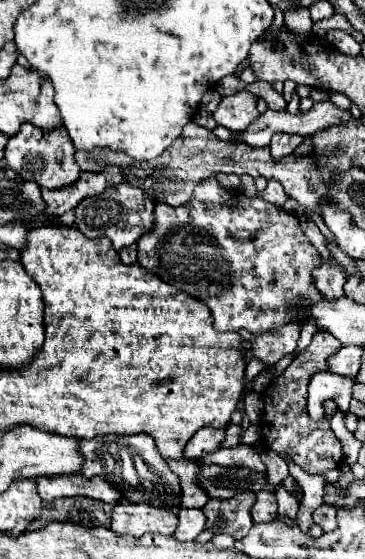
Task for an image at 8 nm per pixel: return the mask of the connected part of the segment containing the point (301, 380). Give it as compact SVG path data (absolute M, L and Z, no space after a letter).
M316 332L310 346L300 352L292 364L264 390L264 420L262 420L262 444L270 450L290 456L304 472L322 474L324 470L338 468L342 462L342 444L330 428L330 418L336 412L334 402L324 402L324 418L314 422L306 410L306 388L312 374L326 370L326 360L340 348L340 342L332 334Z

